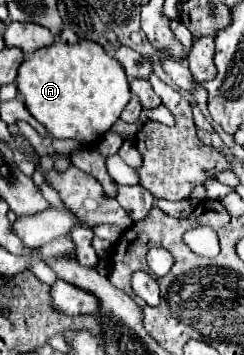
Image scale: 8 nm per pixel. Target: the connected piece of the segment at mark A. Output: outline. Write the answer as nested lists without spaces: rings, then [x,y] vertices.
[[[80,40],[76,44],[54,42],[50,46],[44,46],[44,48],[36,50],[18,68],[16,86],[18,86],[18,92],[24,98],[24,104],[26,104],[28,112],[40,124],[46,126],[50,136],[54,136],[54,138],[74,138],[80,144],[92,144],[100,136],[104,136],[112,128],[112,124],[120,118],[120,112],[126,108],[126,104],[132,98],[130,86],[128,86],[128,80],[126,80],[126,74],[124,74],[124,68],[120,66],[120,62],[116,58],[108,56],[100,44],[88,42],[88,40],[84,40],[84,42]]]

